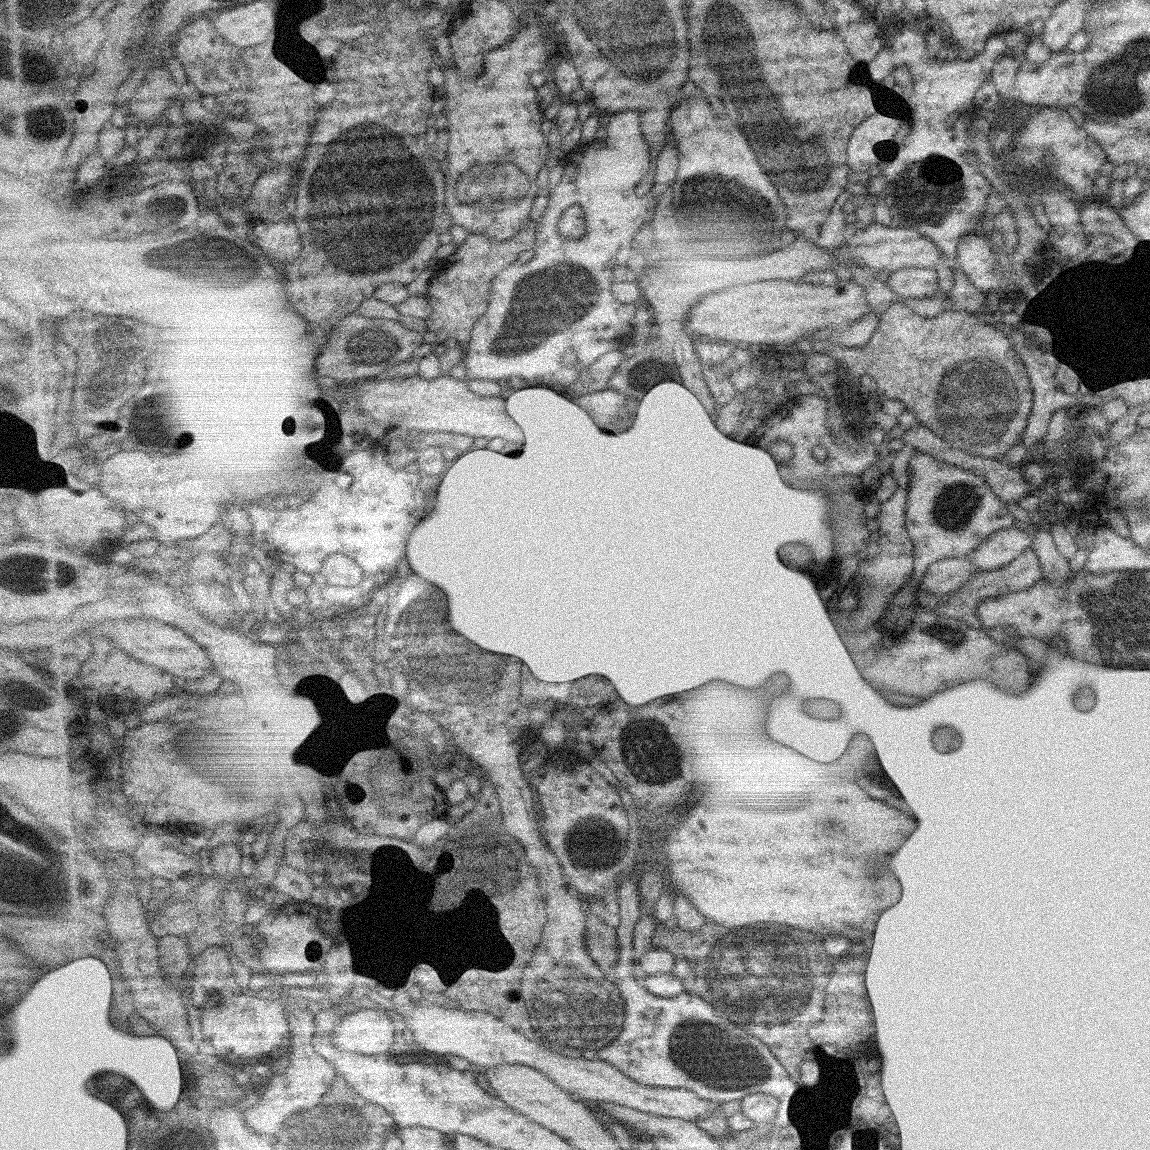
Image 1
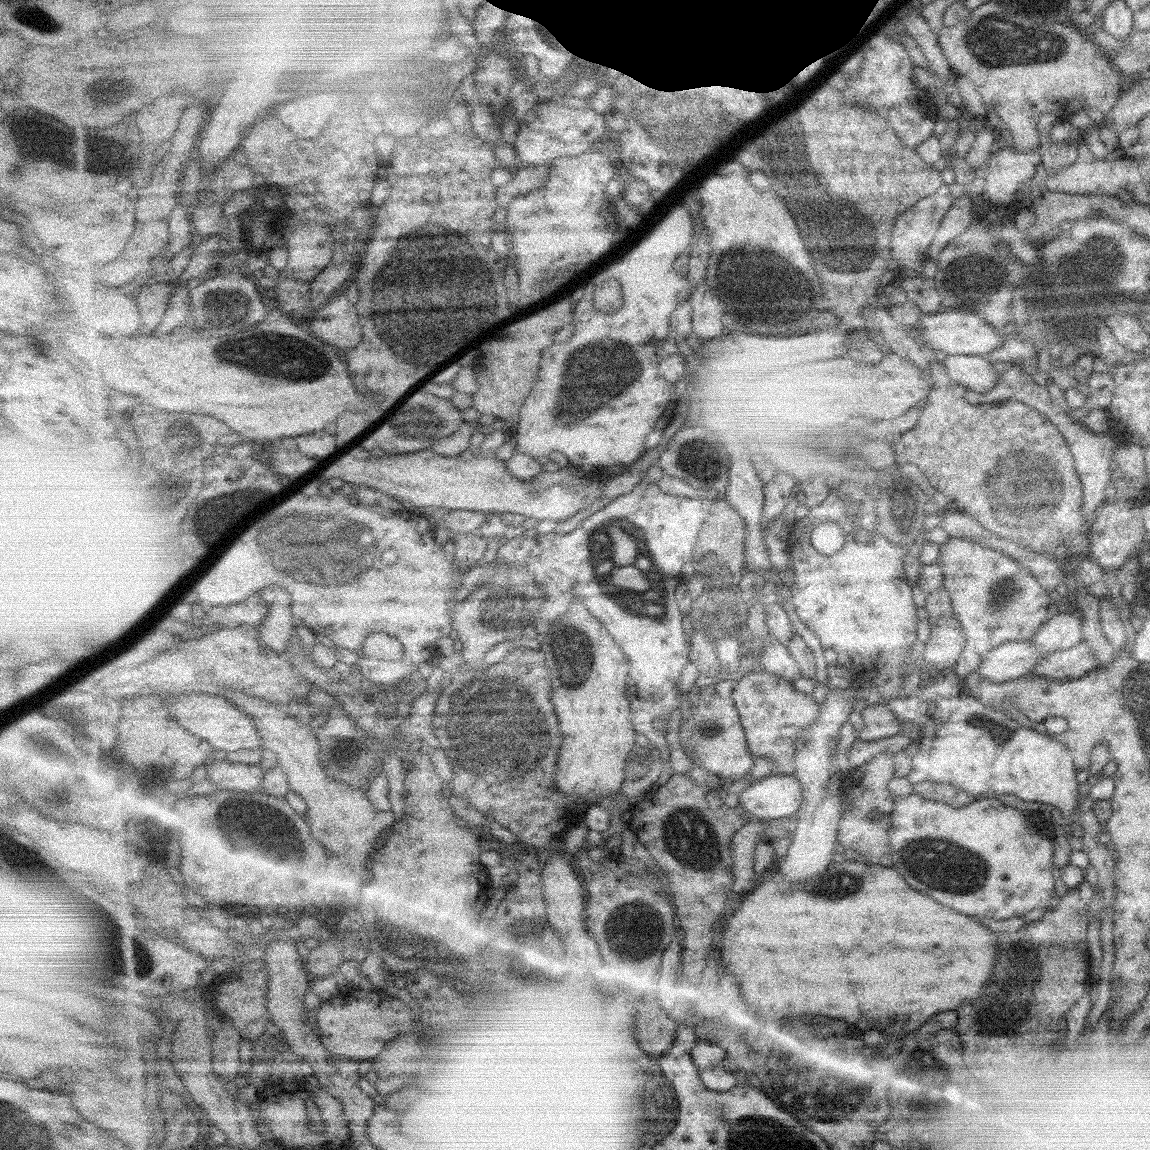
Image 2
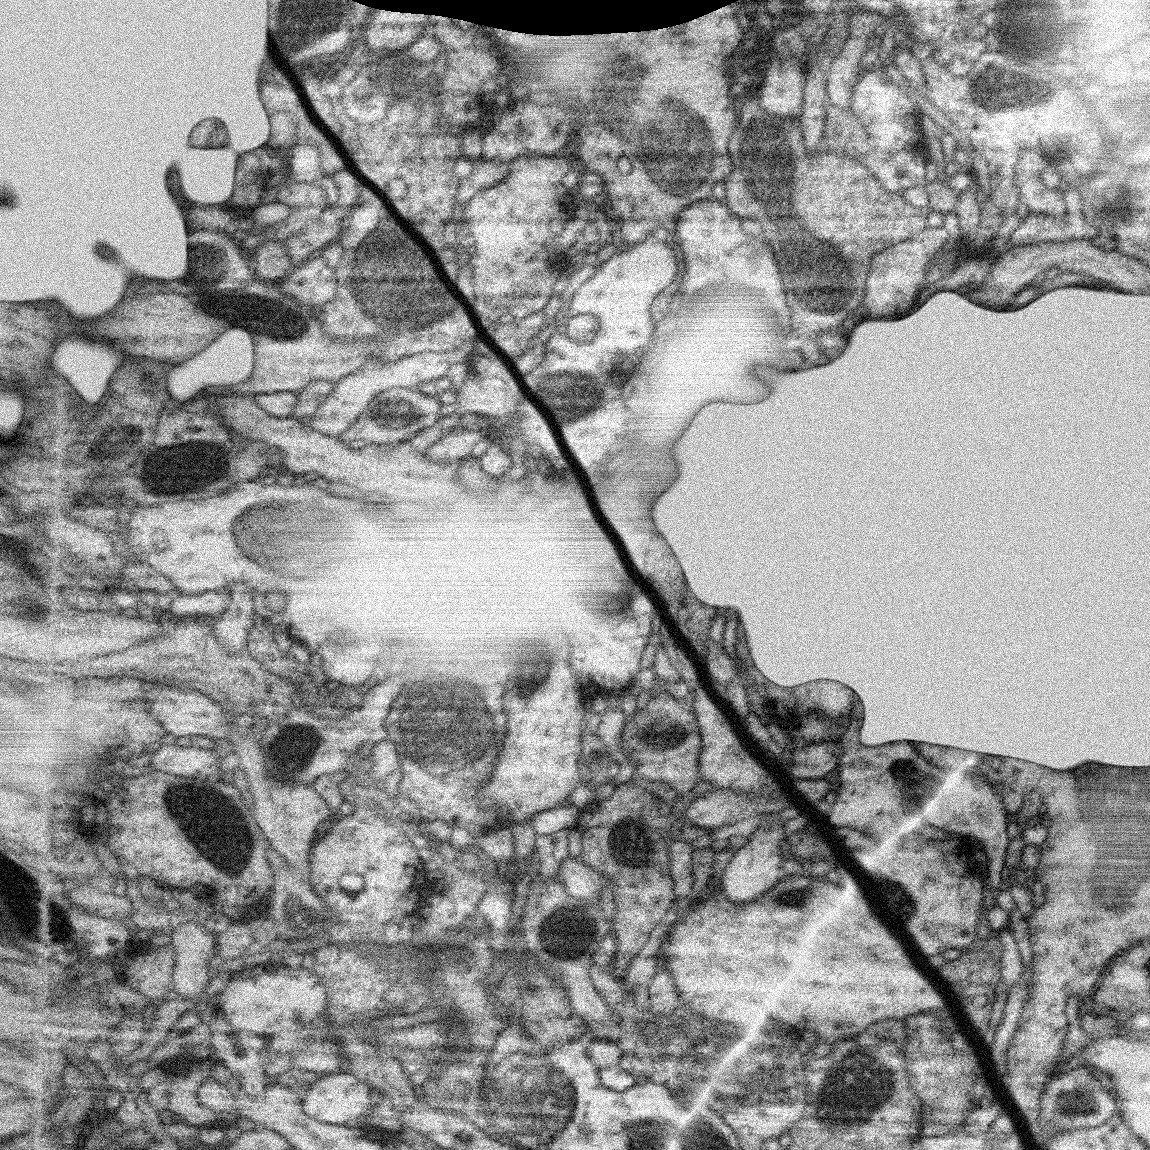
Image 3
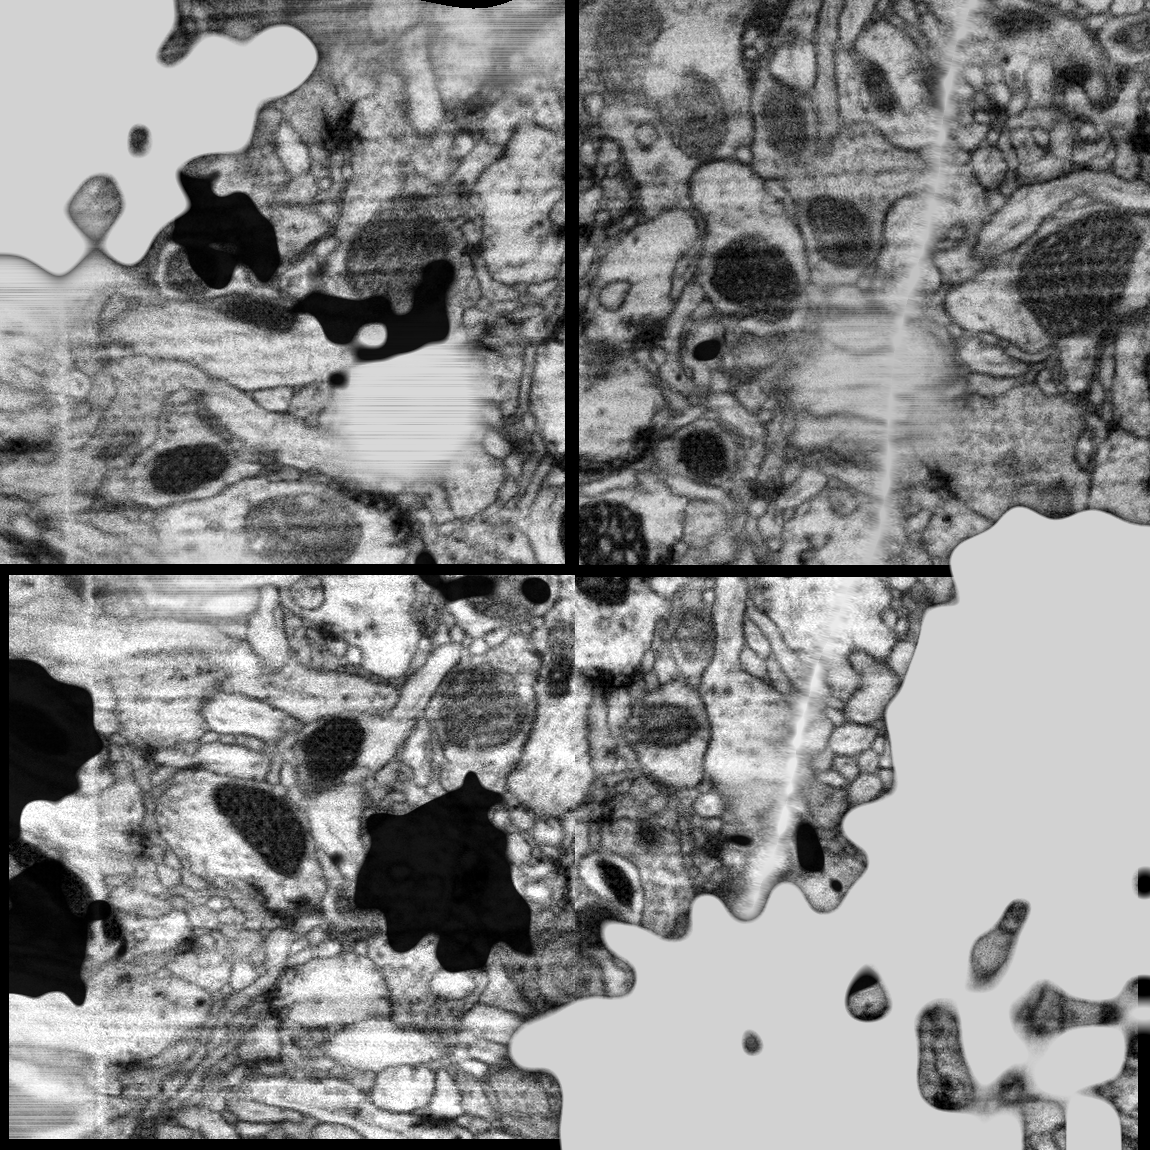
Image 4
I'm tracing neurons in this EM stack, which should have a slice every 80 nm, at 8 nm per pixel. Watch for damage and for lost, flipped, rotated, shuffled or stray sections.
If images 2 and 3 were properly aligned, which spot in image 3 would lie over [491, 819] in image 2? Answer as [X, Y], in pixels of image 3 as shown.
[434, 814]

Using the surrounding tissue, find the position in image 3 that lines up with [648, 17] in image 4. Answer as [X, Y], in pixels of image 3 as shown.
[636, 50]

